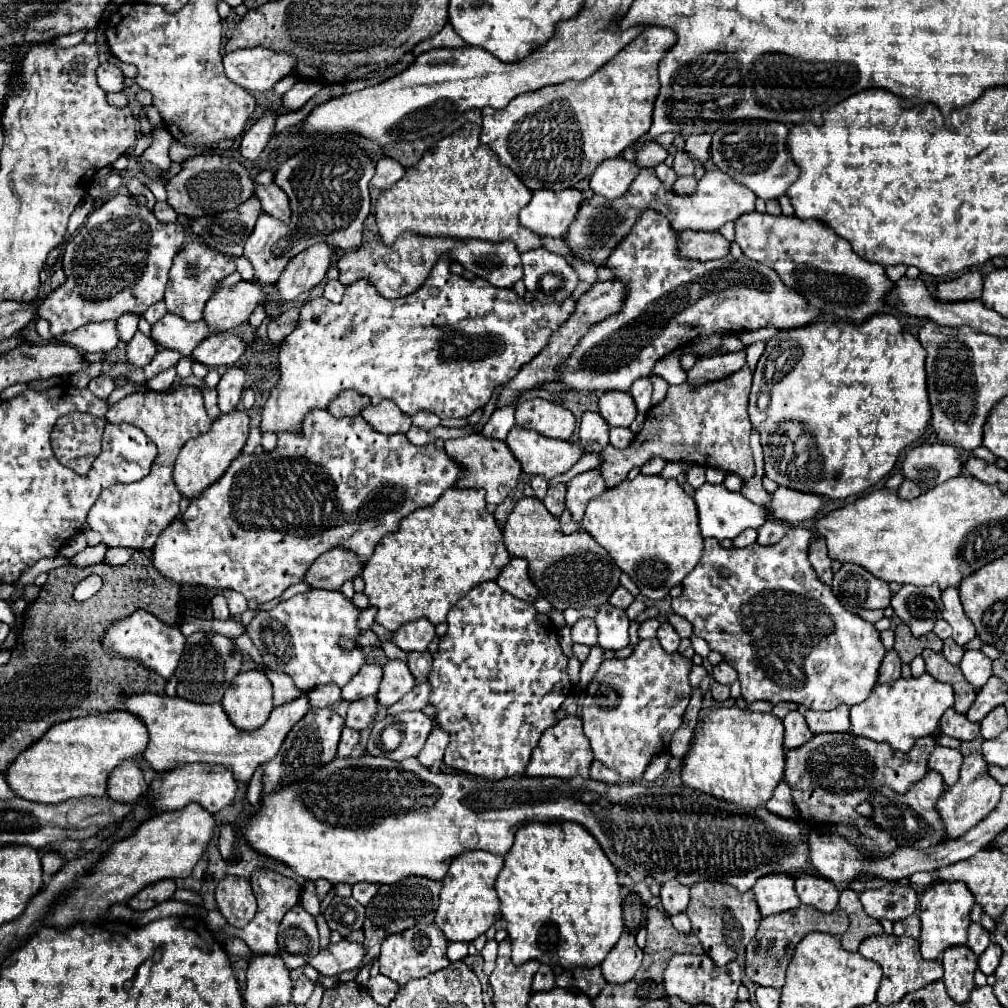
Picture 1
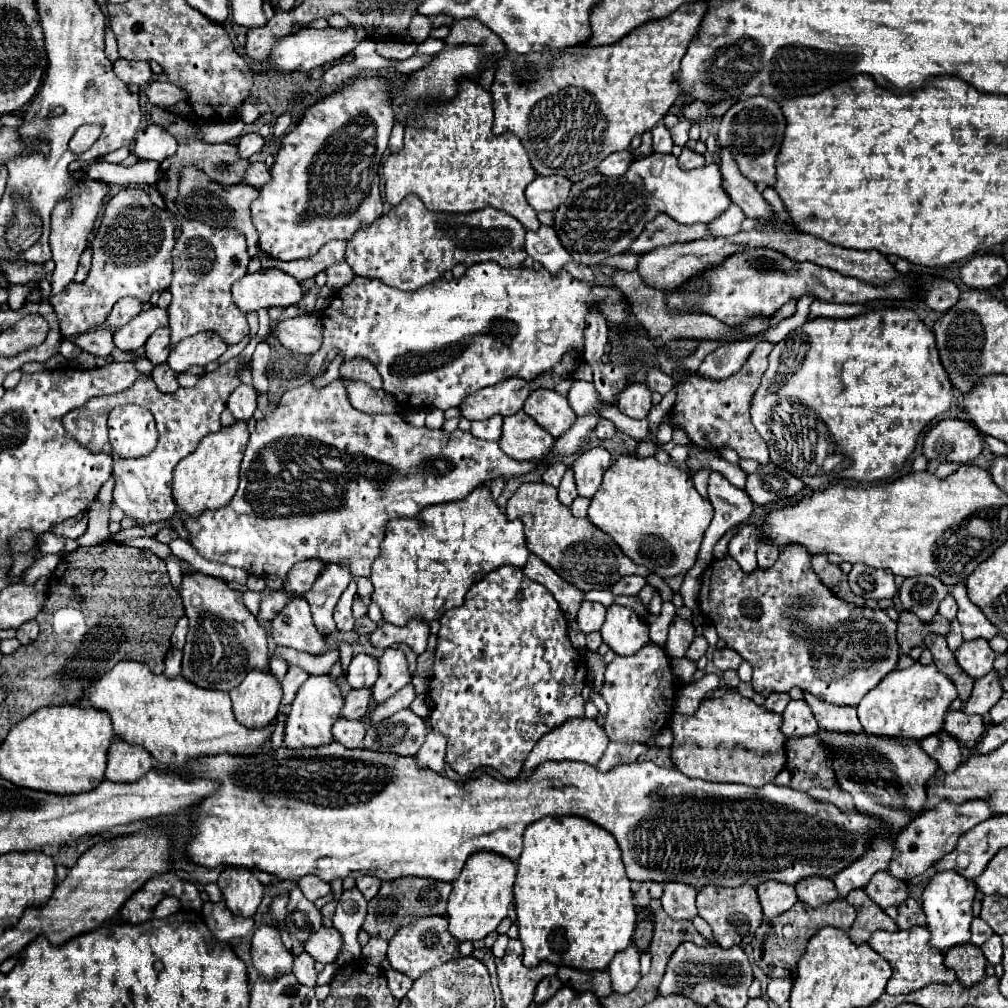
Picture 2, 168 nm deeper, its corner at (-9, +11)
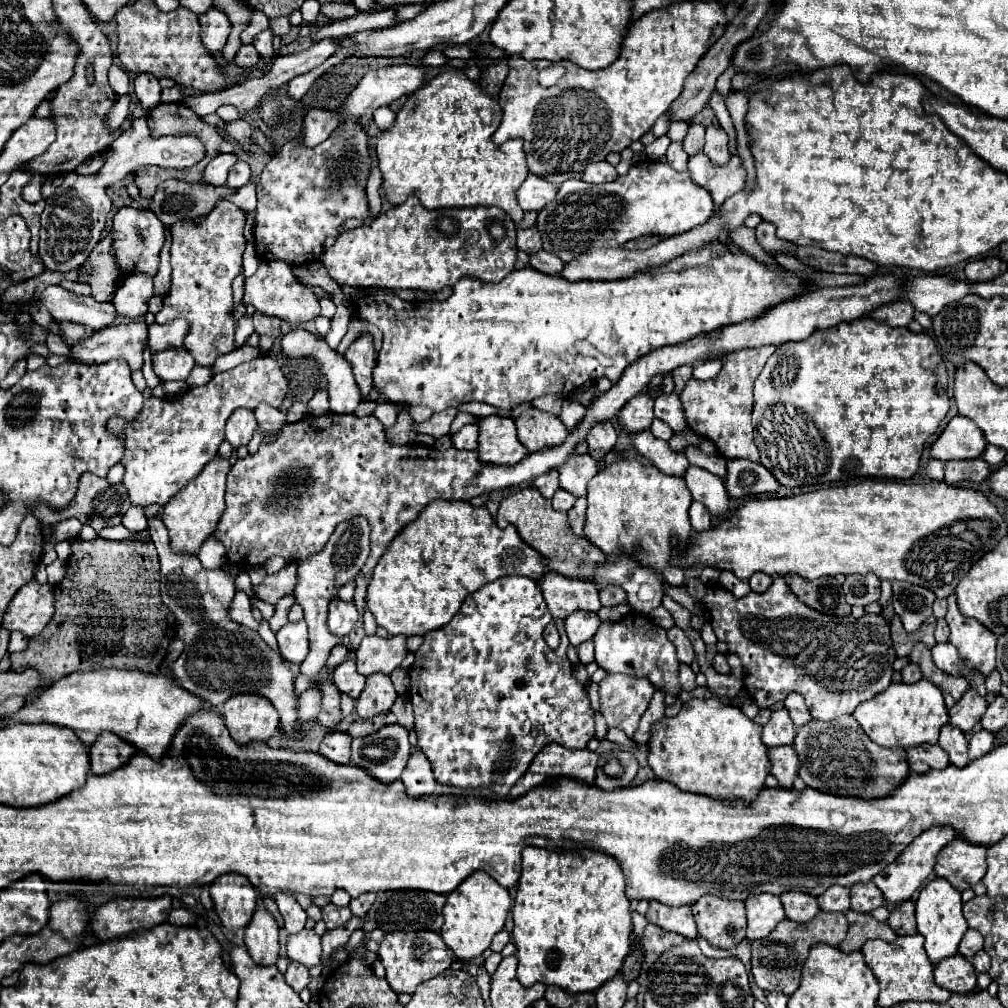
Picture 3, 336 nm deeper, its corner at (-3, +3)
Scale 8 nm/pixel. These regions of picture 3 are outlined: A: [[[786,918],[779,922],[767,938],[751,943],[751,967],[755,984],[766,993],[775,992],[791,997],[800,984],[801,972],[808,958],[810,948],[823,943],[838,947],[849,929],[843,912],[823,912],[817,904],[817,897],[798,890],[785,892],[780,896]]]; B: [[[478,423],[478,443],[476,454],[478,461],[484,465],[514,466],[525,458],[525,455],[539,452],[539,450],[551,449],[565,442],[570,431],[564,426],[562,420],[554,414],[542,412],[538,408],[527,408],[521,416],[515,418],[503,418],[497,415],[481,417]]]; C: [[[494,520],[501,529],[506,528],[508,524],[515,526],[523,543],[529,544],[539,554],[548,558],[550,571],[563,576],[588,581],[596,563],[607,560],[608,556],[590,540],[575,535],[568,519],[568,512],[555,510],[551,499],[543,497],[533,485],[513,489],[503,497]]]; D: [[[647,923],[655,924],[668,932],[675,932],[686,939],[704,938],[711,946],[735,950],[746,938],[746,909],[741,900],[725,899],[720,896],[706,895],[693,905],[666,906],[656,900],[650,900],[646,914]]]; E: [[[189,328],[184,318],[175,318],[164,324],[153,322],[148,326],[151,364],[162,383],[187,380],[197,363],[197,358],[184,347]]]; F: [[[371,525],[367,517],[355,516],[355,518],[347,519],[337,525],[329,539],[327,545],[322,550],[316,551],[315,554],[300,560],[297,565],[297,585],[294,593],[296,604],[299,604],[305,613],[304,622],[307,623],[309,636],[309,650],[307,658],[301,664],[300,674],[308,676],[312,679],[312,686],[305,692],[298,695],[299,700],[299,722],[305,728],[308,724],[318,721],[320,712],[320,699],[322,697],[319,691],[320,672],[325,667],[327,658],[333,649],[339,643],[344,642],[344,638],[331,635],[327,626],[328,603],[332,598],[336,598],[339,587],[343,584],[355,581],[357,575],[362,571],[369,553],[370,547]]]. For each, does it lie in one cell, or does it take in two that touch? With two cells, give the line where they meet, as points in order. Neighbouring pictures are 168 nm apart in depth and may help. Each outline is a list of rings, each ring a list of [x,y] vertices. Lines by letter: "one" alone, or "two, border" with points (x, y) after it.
A: two, border (819, 910), (805, 923), (799, 923), (786, 918)
B: two, border (514, 420), (516, 435), (520, 443), (527, 450), (527, 454)
C: one
D: two, border (692, 905), (691, 912), (698, 936)
E: two, border (183, 347), (167, 347), (151, 354)
F: one

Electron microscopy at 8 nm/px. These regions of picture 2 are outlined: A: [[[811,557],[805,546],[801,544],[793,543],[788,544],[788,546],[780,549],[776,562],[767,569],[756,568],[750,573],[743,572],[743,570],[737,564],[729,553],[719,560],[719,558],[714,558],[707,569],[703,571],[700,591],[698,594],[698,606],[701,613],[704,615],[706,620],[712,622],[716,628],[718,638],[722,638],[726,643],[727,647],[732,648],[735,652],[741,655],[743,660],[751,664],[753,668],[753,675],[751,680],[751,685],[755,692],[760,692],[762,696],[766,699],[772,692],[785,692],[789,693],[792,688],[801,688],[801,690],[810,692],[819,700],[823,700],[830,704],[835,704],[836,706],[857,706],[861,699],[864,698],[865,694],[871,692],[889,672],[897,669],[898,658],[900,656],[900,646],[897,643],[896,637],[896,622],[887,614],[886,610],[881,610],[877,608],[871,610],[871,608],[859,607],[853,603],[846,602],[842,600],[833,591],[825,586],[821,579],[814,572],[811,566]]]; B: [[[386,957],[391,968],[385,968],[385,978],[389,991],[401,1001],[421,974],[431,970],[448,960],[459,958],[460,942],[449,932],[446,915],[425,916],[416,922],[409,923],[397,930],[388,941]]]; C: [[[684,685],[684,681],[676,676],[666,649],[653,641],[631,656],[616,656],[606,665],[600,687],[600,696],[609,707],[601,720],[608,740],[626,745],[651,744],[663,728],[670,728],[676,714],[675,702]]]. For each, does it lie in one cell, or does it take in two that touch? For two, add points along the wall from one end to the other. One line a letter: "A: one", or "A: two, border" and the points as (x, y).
A: one
B: two, border (392, 966), (402, 973), (413, 981)
C: one

